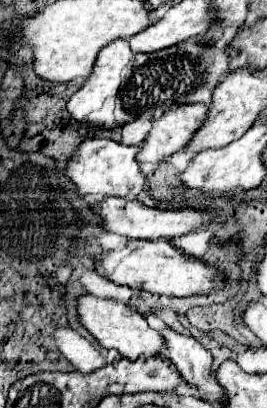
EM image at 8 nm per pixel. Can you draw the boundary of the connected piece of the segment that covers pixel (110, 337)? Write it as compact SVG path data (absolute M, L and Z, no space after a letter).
M87 294L87 296L79 298L79 318L81 318L81 324L99 340L99 344L103 348L115 348L125 358L131 358L131 360L137 360L141 356L149 358L149 356L161 354L161 350L165 350L163 336L157 330L153 330L147 324L145 316L131 306Z

